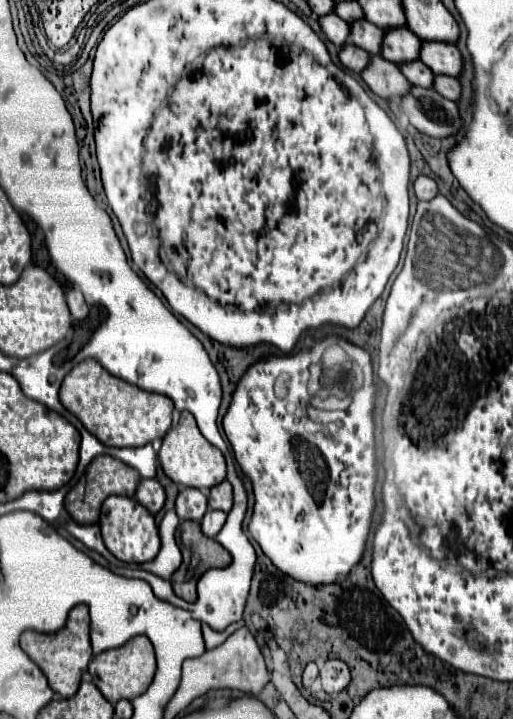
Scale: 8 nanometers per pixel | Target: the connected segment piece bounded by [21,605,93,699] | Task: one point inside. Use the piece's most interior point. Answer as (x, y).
(63, 656)

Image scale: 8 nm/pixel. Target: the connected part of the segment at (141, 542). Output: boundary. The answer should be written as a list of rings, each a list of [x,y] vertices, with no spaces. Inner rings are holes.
[[[119,495],[107,497],[107,501],[103,503],[103,509],[101,509],[99,527],[103,533],[103,543],[119,561],[145,563],[145,561],[151,561],[159,553],[159,535],[157,535],[155,519],[135,499],[119,497]]]

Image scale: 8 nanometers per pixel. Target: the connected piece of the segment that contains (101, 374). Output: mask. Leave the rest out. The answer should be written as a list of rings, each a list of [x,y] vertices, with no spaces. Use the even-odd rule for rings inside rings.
[[[85,359],[67,373],[59,399],[63,407],[71,411],[85,425],[85,429],[107,447],[141,447],[163,437],[171,427],[173,401],[169,397],[141,391],[139,387],[113,377],[103,371],[95,359]]]

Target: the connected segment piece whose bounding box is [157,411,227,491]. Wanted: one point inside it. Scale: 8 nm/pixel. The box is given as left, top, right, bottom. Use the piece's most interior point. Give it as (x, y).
(187, 458)

